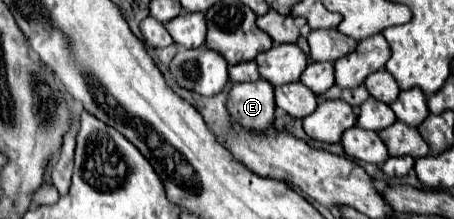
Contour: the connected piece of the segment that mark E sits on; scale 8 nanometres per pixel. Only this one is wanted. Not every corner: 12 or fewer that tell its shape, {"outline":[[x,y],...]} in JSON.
{"outline":[[266,79],[230,89],[226,109],[246,131],[274,123],[274,89]]}

